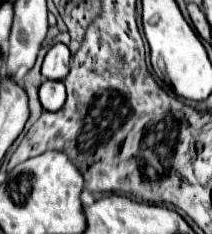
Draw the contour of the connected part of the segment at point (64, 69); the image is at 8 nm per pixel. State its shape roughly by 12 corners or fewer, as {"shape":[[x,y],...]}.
{"shape":[[54,44],[42,64],[42,76],[64,80],[70,64],[66,44]]}

